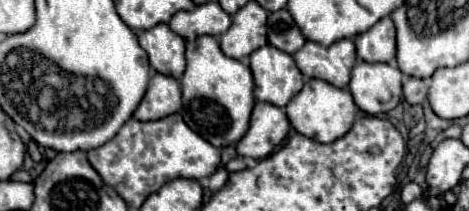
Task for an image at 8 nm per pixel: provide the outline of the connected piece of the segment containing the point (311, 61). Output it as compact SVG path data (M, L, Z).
M344 38L332 46L320 46L318 42L306 42L302 50L294 54L304 78L320 78L338 88L346 88L350 82L350 70L356 60L356 46Z

